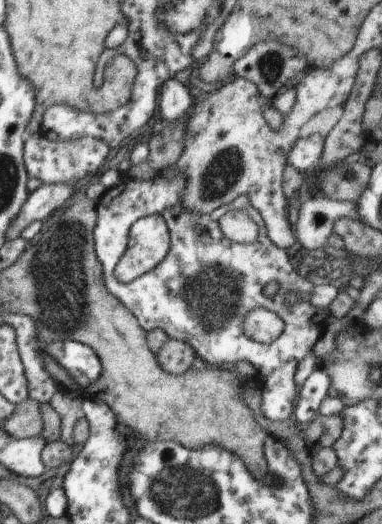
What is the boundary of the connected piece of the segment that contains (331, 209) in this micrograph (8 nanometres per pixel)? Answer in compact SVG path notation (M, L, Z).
M318 195L310 196L304 202L300 202L298 205L298 220L296 225L294 225L293 236L297 240L297 244L306 251L310 251L312 254L321 257L322 249L326 246L326 241L331 235L331 230L333 224L336 220L341 217L346 217L349 219L354 219L358 223L362 223L358 219L358 209L356 209L355 201L339 201L339 200L330 200L325 197L318 197Z

